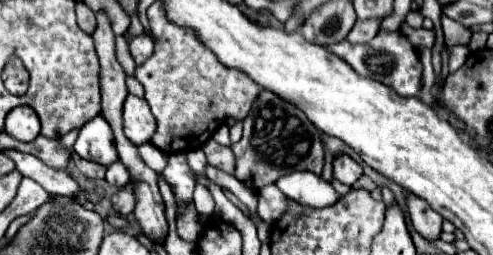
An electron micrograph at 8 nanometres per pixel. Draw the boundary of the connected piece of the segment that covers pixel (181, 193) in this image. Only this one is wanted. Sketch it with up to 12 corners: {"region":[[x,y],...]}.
{"region":[[186,152],[170,154],[164,180],[174,188],[178,212],[192,200],[196,178]]}

